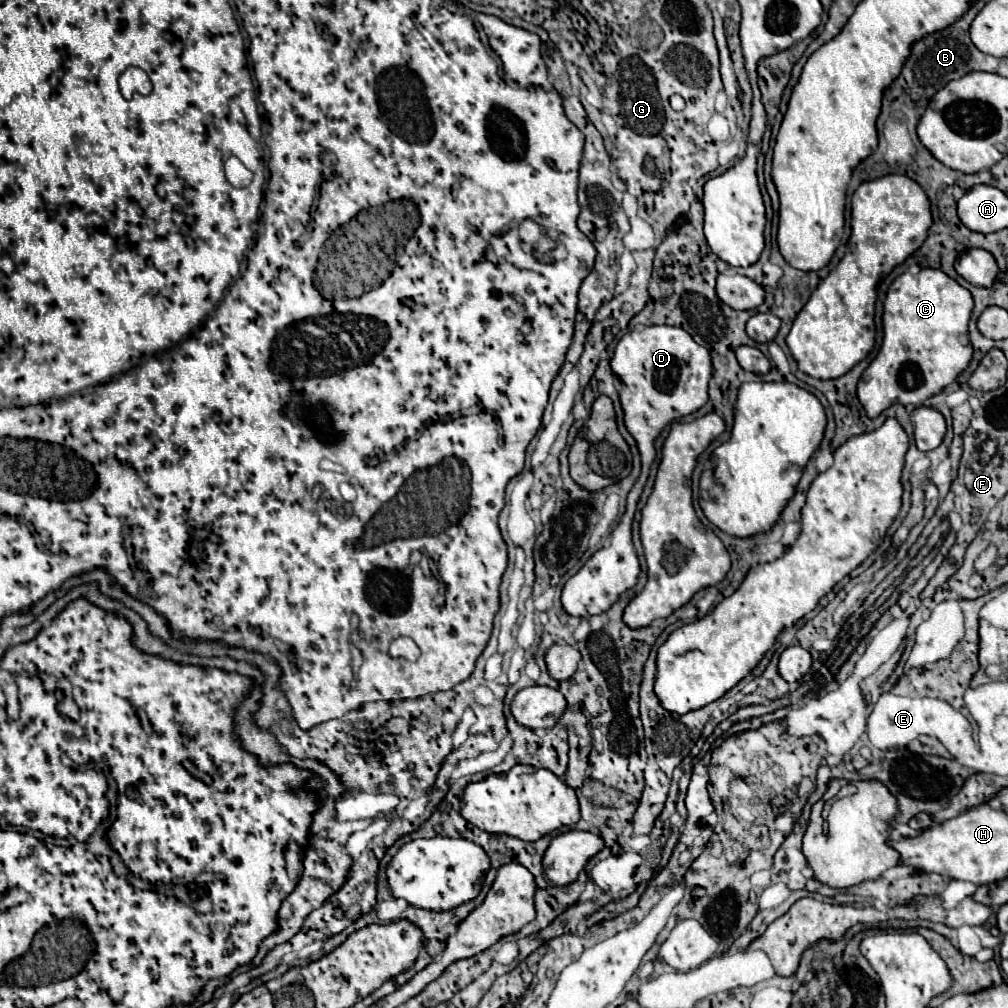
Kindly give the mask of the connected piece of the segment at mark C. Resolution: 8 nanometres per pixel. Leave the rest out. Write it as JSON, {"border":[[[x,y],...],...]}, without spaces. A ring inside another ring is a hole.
{"border":[[[923,268],[923,270],[919,270],[917,274],[909,274],[909,272],[901,274],[901,276],[891,284],[891,288],[889,288],[889,292],[887,292],[887,298],[885,298],[885,304],[883,304],[883,306],[885,306],[885,312],[883,312],[883,332],[885,332],[885,334],[883,334],[881,350],[879,350],[877,358],[869,364],[869,368],[863,372],[863,376],[859,378],[859,384],[857,384],[857,396],[859,396],[859,402],[863,404],[863,408],[865,408],[865,412],[867,412],[869,418],[877,418],[883,410],[887,410],[887,408],[893,406],[895,402],[899,402],[899,404],[915,404],[915,406],[919,406],[919,404],[925,402],[927,398],[939,394],[943,388],[947,388],[951,382],[955,382],[955,378],[969,366],[969,362],[971,362],[971,354],[973,354],[973,348],[971,348],[969,338],[967,338],[967,334],[969,334],[967,324],[969,324],[971,310],[973,310],[973,298],[971,298],[971,292],[965,290],[963,286],[959,286],[959,284],[957,284],[953,278],[949,278],[945,272],[939,272],[939,270],[935,270],[935,268]]]}

